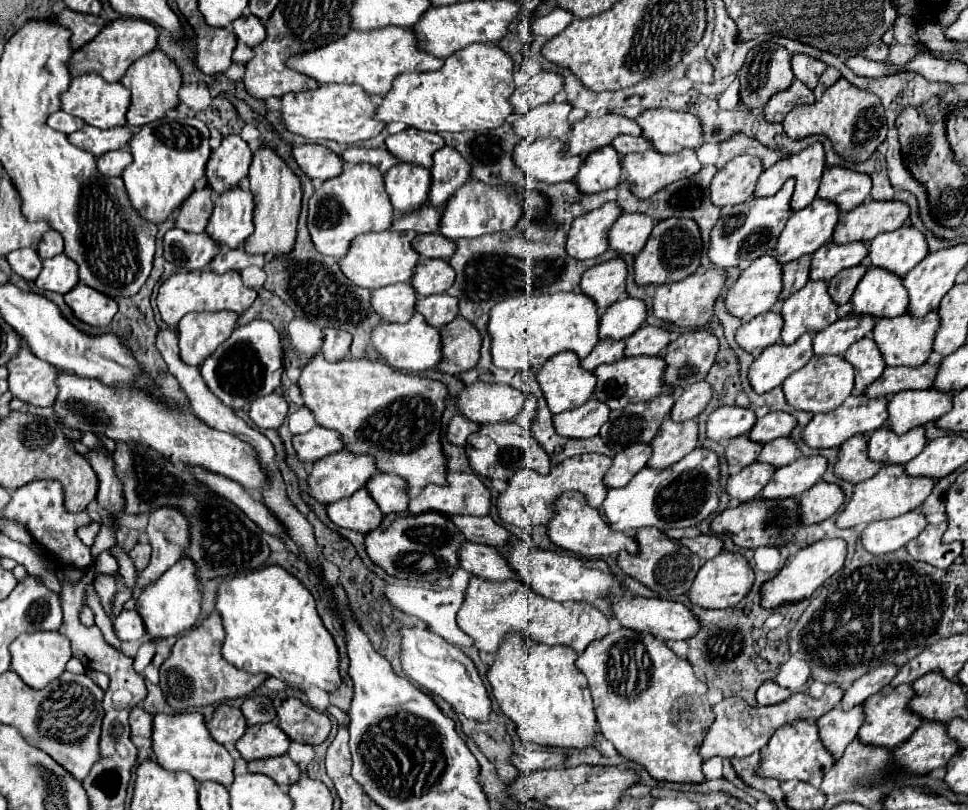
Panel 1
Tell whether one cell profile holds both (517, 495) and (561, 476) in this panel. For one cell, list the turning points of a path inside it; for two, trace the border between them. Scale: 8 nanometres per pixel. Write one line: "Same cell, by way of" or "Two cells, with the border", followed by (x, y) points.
Same cell, by way of (542, 490)

